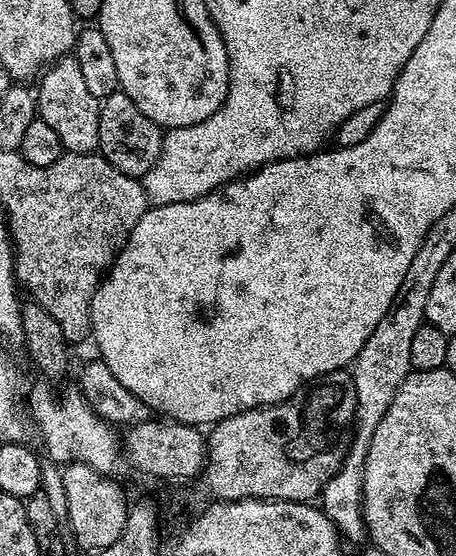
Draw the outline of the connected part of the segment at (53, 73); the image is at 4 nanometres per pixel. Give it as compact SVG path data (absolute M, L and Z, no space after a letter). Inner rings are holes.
M74 57L57 59L39 76L38 84L40 88L35 88L36 109L38 118L46 121L50 129L54 129L54 134L58 136L58 141L62 141L65 152L74 154L90 154L99 148L98 141L98 117L100 116L100 100L90 93L90 89L85 85L82 72L78 69L78 61Z

